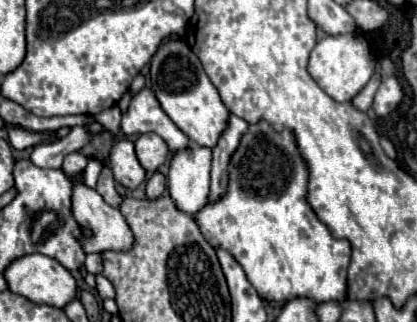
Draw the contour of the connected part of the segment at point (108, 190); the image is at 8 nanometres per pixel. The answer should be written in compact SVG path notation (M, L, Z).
M109 171L107 175L107 183L97 183L97 191L103 195L103 199L105 199L105 203L109 203L111 207L115 207L115 209L119 209L119 205L121 205L121 195L117 193L117 189L115 189L115 179L113 179L113 173Z

